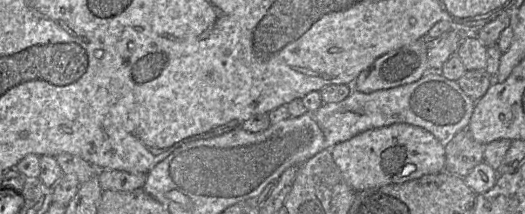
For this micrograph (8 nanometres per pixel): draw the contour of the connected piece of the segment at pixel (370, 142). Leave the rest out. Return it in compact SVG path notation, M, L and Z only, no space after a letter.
M406 123L370 129L331 149L332 158L346 183L354 191L404 183L445 171L445 146L427 130Z

